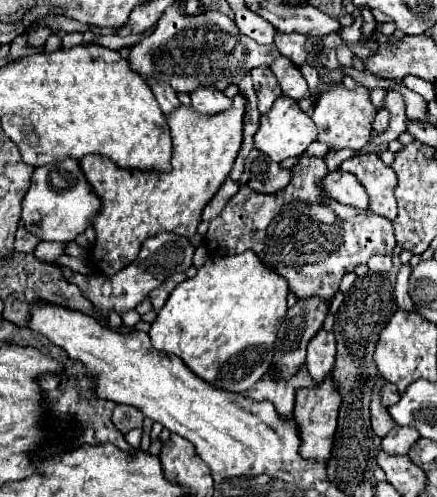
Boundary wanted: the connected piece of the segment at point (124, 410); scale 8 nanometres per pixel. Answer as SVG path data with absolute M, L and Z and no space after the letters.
M118 404L114 408L114 414L112 414L112 422L114 426L126 434L134 428L142 428L142 412L140 410L132 410L132 406L126 406L126 404Z

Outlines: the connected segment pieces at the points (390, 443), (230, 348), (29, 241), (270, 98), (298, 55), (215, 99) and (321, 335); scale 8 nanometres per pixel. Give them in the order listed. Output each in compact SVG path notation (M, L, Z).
M394 426L386 438L382 438L382 450L388 454L408 454L410 446L420 438L412 426Z
M252 250L226 258L208 258L194 278L178 284L164 308L158 312L158 318L152 322L148 334L156 350L182 358L186 366L190 366L190 370L206 382L216 388L242 394L256 384L272 364L276 334L288 312L286 298L288 280L264 266Z
M18 228L18 230L16 230L14 248L16 248L18 252L34 252L34 248L36 248L38 242L40 242L40 238L34 236L34 234L30 234L26 228Z
M266 66L254 68L252 70L252 80L254 80L256 96L258 96L258 110L260 110L260 114L264 114L272 108L274 100L282 94L280 84L278 84L276 76L272 74L272 70L266 68Z
M279 33L274 36L274 43L282 56L290 59L296 66L301 67L306 63L307 56L305 42L307 37L298 33Z
M198 88L198 90L190 92L190 98L192 98L192 108L196 112L208 114L208 116L212 116L214 112L228 110L230 102L232 102L224 92L214 90L214 88Z
M324 328L318 330L318 334L308 344L308 358L306 358L306 366L316 382L322 382L322 378L328 372L332 372L334 356L336 356L334 332L328 332Z

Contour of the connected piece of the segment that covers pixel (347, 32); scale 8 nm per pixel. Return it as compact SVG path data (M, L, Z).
M354 22L354 24L348 26L348 28L342 28L338 34L340 34L342 40L348 42L348 44L356 44L356 42L362 40L362 32L360 32L360 28L358 28L358 22Z

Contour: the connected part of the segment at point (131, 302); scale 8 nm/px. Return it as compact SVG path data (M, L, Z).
M160 232L152 238L148 238L142 244L142 250L138 254L138 258L126 266L124 270L120 270L114 276L84 276L78 274L66 266L62 266L62 272L66 274L66 278L76 284L82 292L86 292L86 296L90 298L90 302L94 306L98 306L100 314L108 314L110 310L116 310L118 314L134 310L148 294L150 290L154 290L156 286L160 286L166 278L170 278L176 272L186 272L192 266L192 256L194 256L194 246L190 244L188 238L172 234L172 232Z

